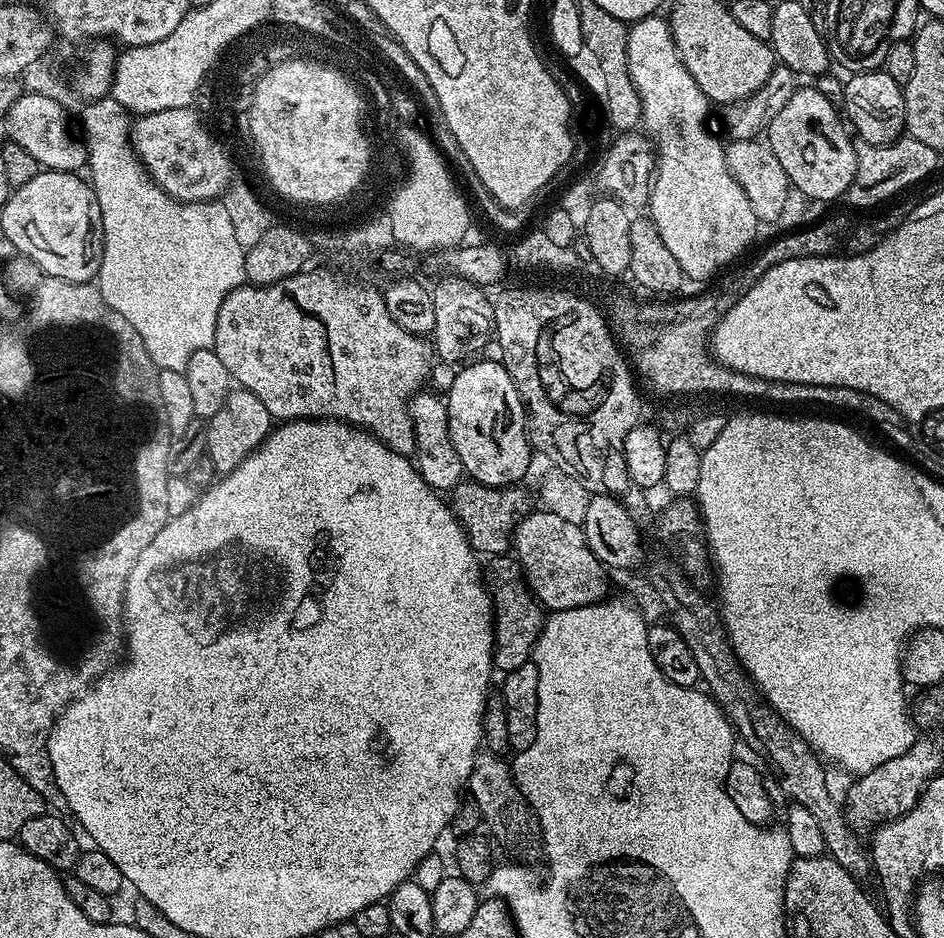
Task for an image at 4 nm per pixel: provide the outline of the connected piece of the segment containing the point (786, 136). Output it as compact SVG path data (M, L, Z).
M800 86L791 95L766 129L766 143L782 170L786 170L786 178L795 191L797 188L812 200L847 197L856 173L854 136L842 119L841 109L822 98L819 87Z

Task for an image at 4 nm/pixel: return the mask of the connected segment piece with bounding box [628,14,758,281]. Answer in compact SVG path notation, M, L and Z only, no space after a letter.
M660 14L648 16L645 20L635 21L628 28L628 73L642 102L643 131L650 137L655 151L652 192L646 208L652 211L649 212L650 219L658 226L662 242L666 242L678 266L682 266L685 277L689 281L711 281L721 270L735 265L741 259L739 256L751 246L756 236L758 221L754 206L750 206L750 198L746 198L742 186L738 186L730 174L724 157L725 145L722 140L720 144L719 138L708 129L710 102L706 94L702 94L698 82L694 82L690 70L686 70L676 43L672 40L671 23L662 17Z

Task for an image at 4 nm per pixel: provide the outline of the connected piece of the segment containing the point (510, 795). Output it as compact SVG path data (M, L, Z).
M481 751L474 762L466 788L469 793L472 791L477 810L488 819L487 831L493 837L496 835L504 844L528 844L532 839L537 839L538 821L520 792L519 784L512 777L511 763L503 755Z

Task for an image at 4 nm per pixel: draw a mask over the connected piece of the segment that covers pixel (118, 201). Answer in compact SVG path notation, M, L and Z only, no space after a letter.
M107 94L102 98L85 103L83 107L85 108L82 112L82 126L84 128L82 139L88 154L86 165L88 171L90 170L88 178L98 198L98 206L102 214L102 230L104 231L104 249L102 250L102 262L100 263L100 274L98 277L100 293L106 302L106 306L110 306L118 314L122 314L122 318L126 318L126 322L130 322L130 326L134 326L134 330L142 338L144 348L147 350L148 356L152 359L152 363L156 365L157 369L183 372L188 364L188 360L195 352L203 348L212 348L218 310L222 306L226 294L230 294L234 289L240 287L242 283L241 277L244 276L246 250L238 244L237 235L234 234L233 223L230 222L230 217L224 209L223 203L205 202L202 204L186 204L184 201L176 200L170 194L166 194L166 190L162 190L161 187L152 181L152 177L145 170L141 161L137 159L132 149L132 118L120 102Z

